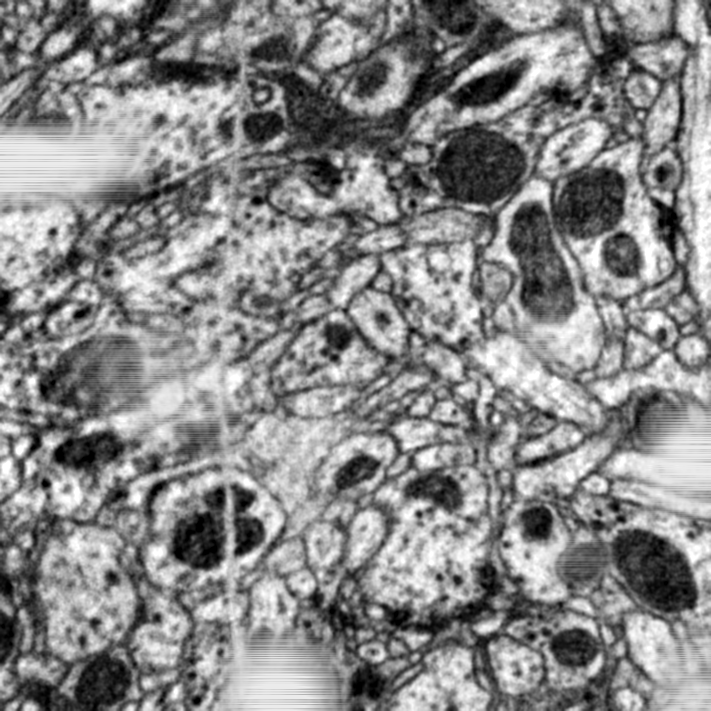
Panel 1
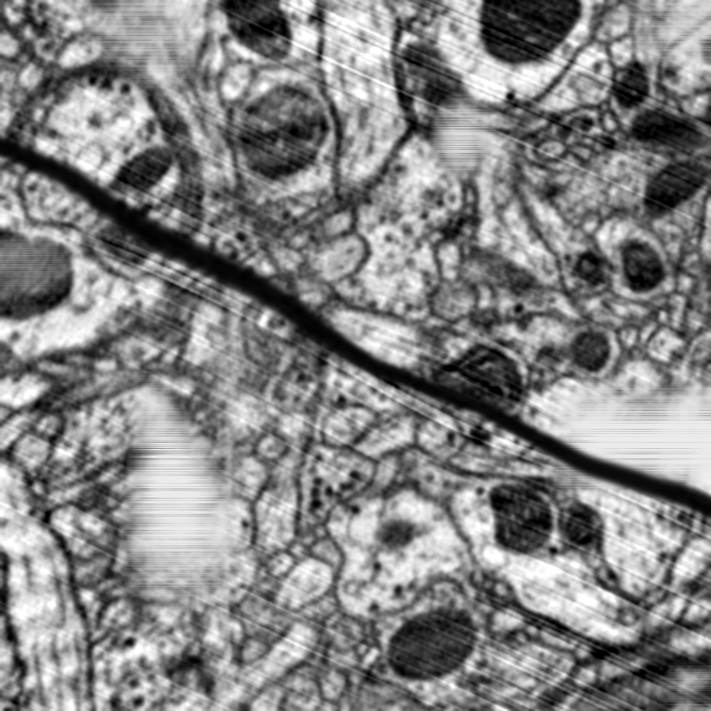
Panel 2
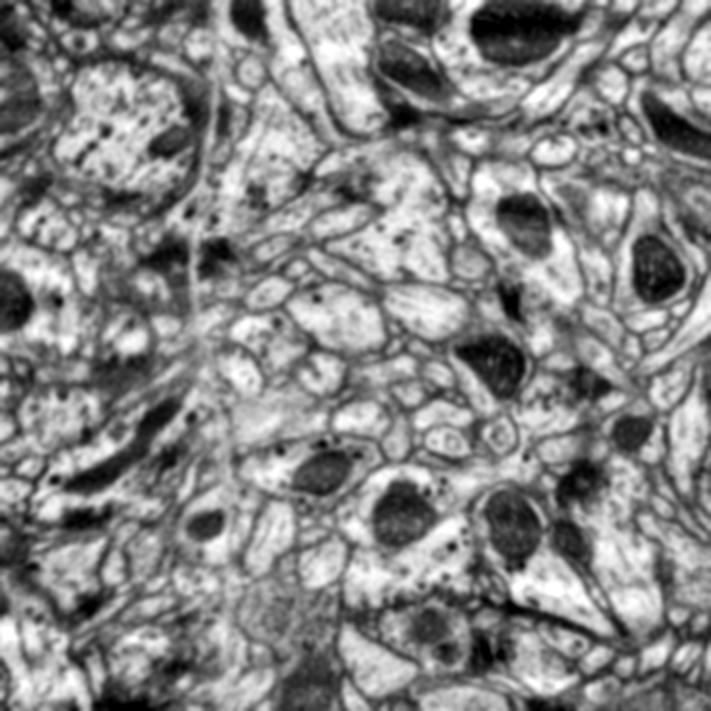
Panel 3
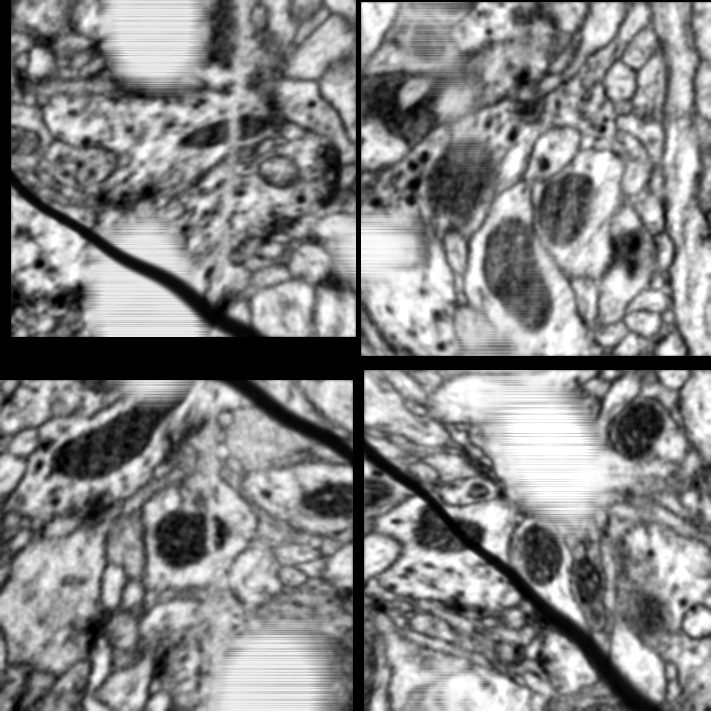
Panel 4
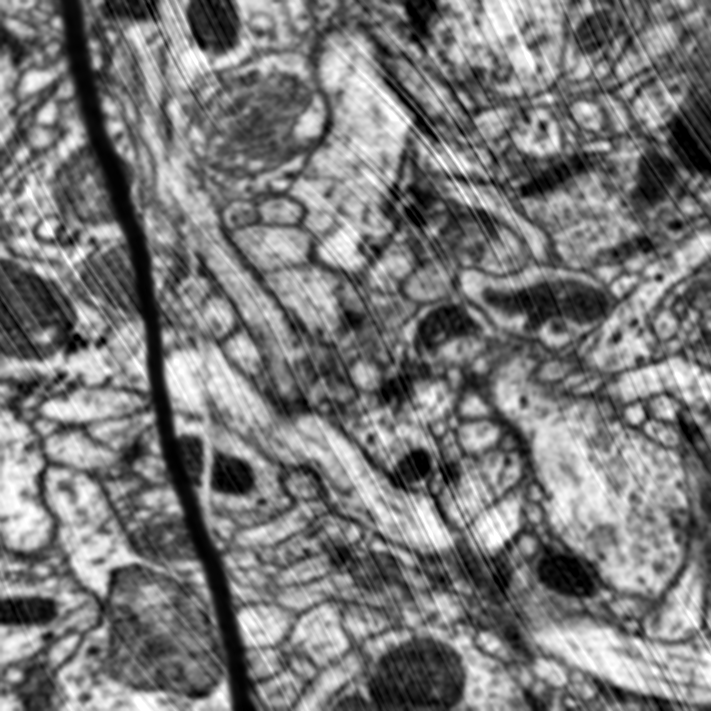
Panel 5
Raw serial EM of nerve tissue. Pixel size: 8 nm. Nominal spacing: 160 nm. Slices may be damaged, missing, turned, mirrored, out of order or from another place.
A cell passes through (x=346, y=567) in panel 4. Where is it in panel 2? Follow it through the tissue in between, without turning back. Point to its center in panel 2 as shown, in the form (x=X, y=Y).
(x=313, y=579)

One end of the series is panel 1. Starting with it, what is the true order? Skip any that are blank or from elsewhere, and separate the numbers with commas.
1, 4, 3, 2, 5

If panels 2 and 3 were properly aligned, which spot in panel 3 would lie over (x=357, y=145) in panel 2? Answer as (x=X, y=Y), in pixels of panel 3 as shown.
(x=347, y=135)

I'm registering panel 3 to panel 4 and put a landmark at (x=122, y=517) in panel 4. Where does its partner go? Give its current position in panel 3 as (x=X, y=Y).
(x=133, y=519)

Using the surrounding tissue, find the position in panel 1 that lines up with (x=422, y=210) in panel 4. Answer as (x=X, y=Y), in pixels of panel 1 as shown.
(x=438, y=191)

